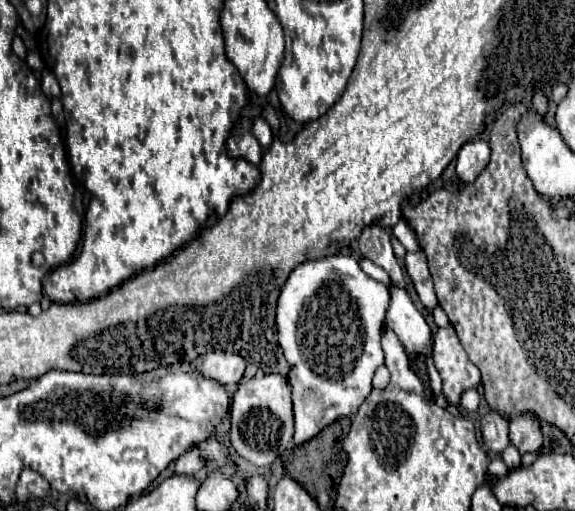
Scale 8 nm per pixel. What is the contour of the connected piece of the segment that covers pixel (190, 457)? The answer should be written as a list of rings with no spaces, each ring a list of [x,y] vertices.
[[[191,448],[187,454],[183,454],[177,462],[175,462],[175,470],[173,474],[179,474],[179,476],[195,476],[195,478],[203,478],[199,476],[203,470],[199,466],[199,458],[197,458],[197,452],[195,448]]]

